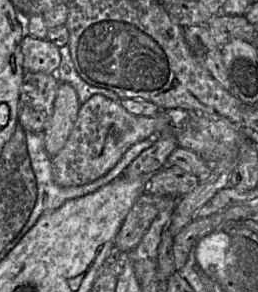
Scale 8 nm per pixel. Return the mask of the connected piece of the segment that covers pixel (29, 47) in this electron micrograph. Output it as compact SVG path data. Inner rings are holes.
M27 35L22 39L21 52L25 71L56 74L61 55L59 48L51 41Z

